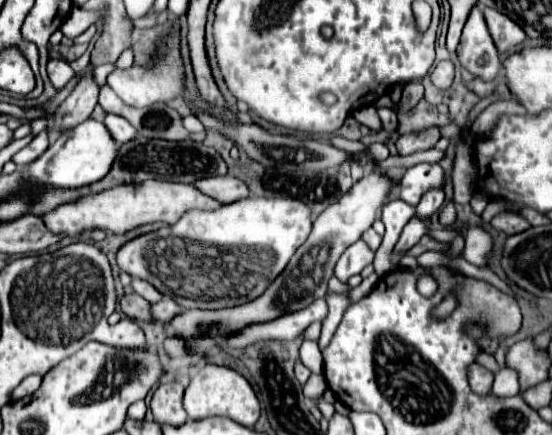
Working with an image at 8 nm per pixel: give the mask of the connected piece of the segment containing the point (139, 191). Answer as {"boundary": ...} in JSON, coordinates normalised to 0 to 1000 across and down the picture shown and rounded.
{"boundary":[[[264,414],[257,423],[228,423],[214,432],[199,432],[188,441],[178,441],[174,451],[149,451],[138,464],[109,469],[101,483],[91,483],[87,492],[76,492],[76,506],[91,533],[116,538],[116,543],[141,543],[159,529],[199,529],[203,538],[225,538],[236,529],[246,529],[261,515],[275,510],[297,510],[304,520],[319,515],[330,492],[341,483],[391,483],[399,464],[391,464],[380,451],[370,451],[344,423],[322,423],[322,418],[297,418],[297,414]]]}

